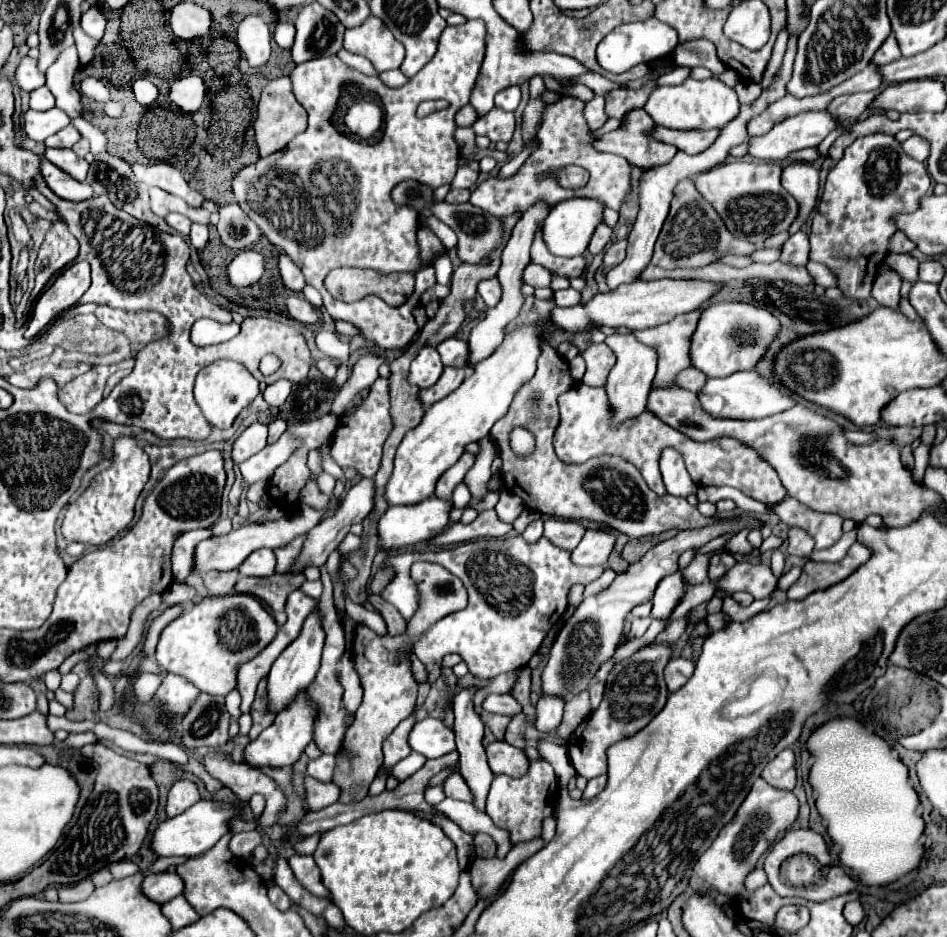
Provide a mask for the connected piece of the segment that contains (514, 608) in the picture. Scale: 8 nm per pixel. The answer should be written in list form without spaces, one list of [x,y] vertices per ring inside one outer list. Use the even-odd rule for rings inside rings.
[[[517,535],[507,537],[505,541],[481,539],[437,553],[401,553],[387,561],[387,565],[395,567],[397,577],[385,587],[381,597],[389,601],[405,621],[409,621],[419,607],[419,591],[409,575],[415,561],[429,561],[445,567],[463,581],[469,593],[469,603],[463,611],[439,619],[413,643],[415,655],[425,663],[431,677],[439,675],[441,659],[447,653],[461,655],[469,673],[477,679],[493,679],[501,673],[525,667],[547,637],[547,631],[553,627],[553,619],[557,623],[565,613],[571,585],[591,583],[605,571],[605,567],[575,565],[571,561],[571,551],[549,543],[545,537],[537,543],[527,543]]]

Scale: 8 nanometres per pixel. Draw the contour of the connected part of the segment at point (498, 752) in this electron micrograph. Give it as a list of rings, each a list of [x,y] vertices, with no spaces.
[[[493,741],[485,747],[487,763],[495,775],[509,775],[509,777],[521,777],[527,773],[529,759],[525,753],[517,747],[511,747],[505,741]]]

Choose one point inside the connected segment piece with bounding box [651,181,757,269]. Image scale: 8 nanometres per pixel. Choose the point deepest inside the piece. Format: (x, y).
(693, 236)

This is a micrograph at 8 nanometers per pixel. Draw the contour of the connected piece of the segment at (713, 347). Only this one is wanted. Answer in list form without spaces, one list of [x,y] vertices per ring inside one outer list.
[[[715,303],[701,313],[697,331],[691,339],[691,365],[707,377],[727,377],[735,371],[753,369],[765,353],[765,347],[775,339],[779,321],[765,309],[747,303]]]

